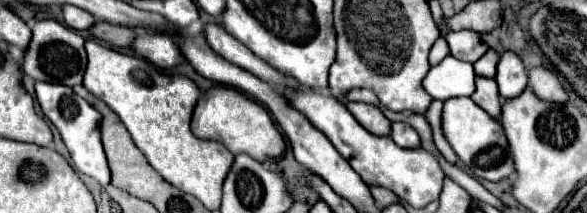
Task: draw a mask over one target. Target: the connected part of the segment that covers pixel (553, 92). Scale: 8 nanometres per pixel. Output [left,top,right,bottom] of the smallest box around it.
[529,65,569,103]

